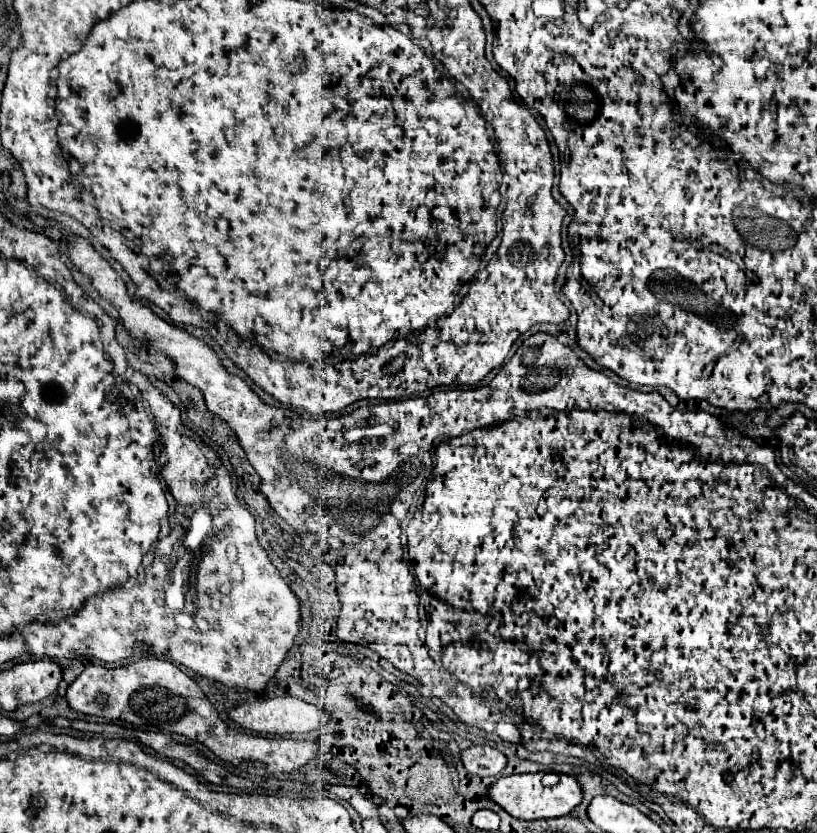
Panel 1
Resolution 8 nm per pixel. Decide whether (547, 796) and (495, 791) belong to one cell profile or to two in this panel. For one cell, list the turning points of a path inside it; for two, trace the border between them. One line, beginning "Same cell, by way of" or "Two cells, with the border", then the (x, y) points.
Same cell, by way of (545, 800), (524, 795)

